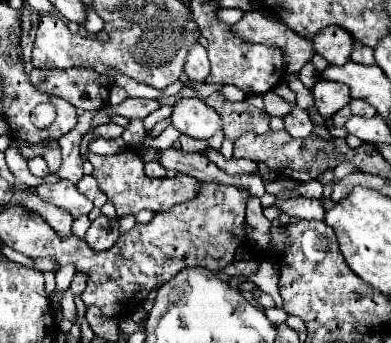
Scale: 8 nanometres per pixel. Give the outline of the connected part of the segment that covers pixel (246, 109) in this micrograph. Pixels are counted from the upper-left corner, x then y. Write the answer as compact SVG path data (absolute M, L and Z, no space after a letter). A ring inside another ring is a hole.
M214 92L212 96L206 98L206 104L216 108L216 112L222 116L222 128L224 134L230 140L236 140L244 132L254 132L254 134L266 134L270 132L270 116L256 106L244 102L230 102L222 94Z

